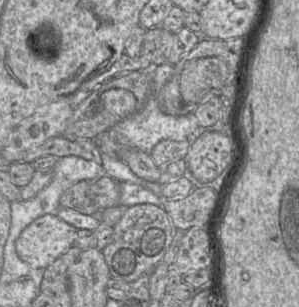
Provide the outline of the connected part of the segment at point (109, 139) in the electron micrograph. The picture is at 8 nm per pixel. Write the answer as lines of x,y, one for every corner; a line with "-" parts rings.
165,63
152,68
152,95
144,107
138,113
127,117
93,140
99,147
101,154
118,156
118,145
136,148
150,154
154,146
163,140
190,141
191,145
191,142
205,131
225,131
227,134
226,126
199,126
194,113
172,116
163,113
159,109
157,104
157,90
162,88
164,83
173,75
174,65

